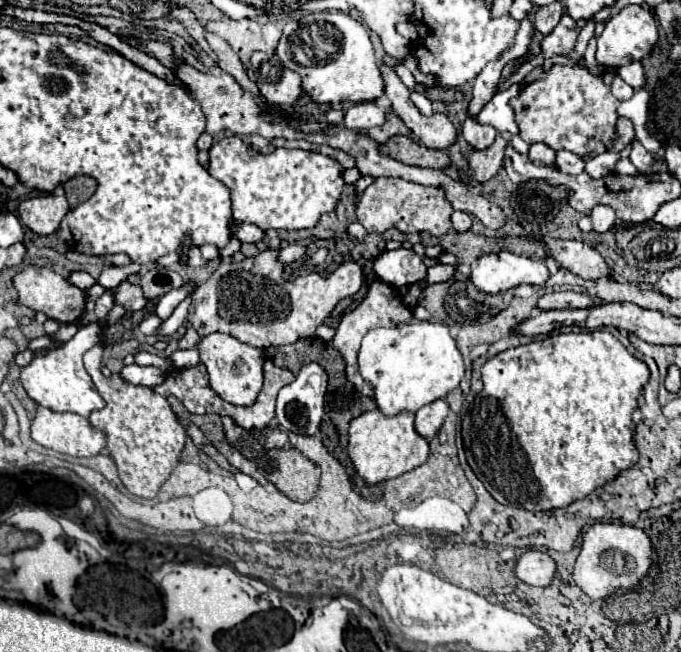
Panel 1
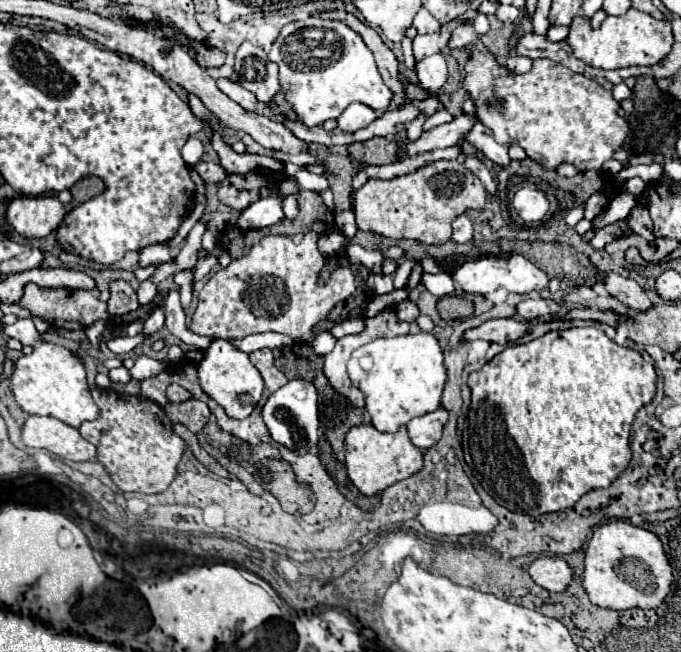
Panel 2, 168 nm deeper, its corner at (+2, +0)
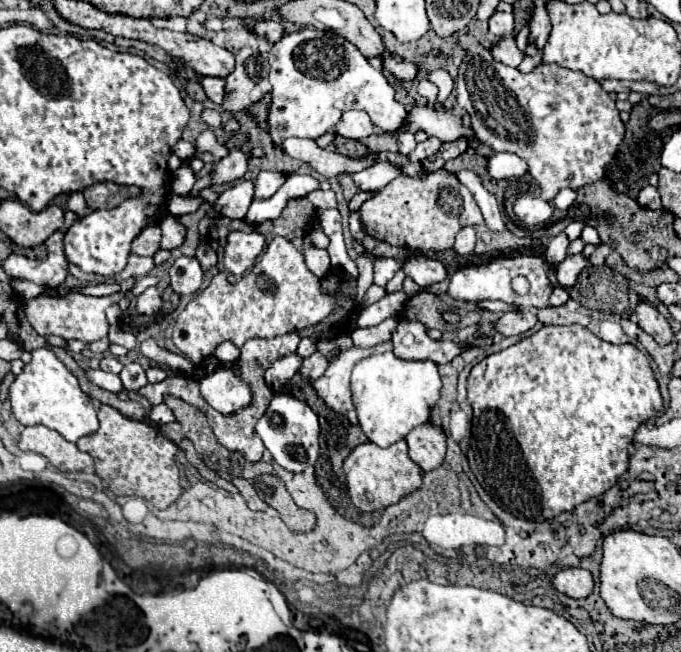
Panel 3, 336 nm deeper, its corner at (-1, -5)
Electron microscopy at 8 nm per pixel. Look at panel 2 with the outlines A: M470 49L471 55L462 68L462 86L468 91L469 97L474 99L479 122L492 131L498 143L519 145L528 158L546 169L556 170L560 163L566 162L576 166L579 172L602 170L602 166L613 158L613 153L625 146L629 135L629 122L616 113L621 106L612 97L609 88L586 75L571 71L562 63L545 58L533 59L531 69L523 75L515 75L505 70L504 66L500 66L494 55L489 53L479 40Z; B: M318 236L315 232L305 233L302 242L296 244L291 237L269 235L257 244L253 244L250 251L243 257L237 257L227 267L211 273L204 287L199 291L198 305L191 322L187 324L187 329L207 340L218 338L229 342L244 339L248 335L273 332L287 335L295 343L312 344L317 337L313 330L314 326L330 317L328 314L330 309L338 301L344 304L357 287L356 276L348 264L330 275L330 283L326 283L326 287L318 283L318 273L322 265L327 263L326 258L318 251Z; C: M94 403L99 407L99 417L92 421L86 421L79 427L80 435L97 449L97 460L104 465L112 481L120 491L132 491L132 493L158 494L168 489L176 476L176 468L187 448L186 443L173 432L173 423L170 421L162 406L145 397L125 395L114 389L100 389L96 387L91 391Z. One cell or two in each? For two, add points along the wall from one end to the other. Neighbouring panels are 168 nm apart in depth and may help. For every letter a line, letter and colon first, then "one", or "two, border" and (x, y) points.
A: one
B: one
C: one

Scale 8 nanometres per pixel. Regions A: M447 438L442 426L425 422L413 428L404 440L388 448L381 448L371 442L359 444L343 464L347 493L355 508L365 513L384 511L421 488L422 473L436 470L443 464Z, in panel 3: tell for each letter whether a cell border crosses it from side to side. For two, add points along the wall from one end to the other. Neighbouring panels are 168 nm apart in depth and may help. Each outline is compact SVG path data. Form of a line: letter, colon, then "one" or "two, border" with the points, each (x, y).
A: two, border (404, 438), (410, 459), (422, 472)

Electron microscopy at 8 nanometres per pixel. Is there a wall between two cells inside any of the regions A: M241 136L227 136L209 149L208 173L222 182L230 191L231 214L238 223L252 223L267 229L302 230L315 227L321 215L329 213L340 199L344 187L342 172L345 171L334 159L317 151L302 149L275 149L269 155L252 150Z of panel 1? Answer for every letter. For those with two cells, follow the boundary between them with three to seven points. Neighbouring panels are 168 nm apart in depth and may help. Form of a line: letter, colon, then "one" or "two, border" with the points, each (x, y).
A: one

